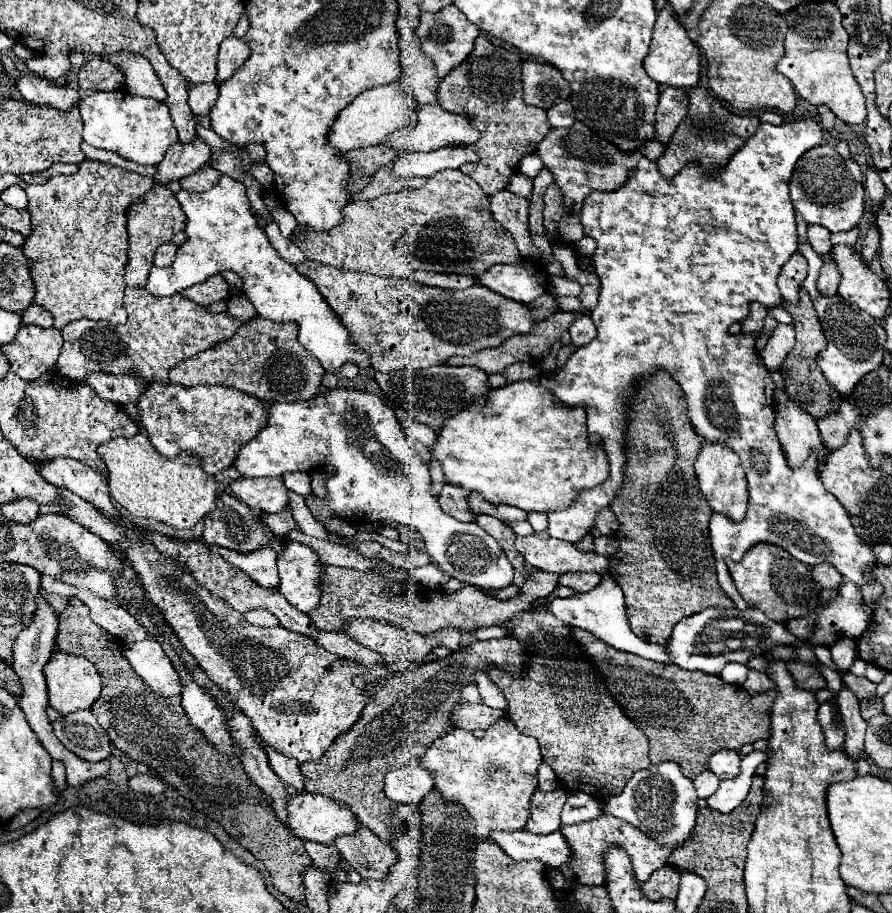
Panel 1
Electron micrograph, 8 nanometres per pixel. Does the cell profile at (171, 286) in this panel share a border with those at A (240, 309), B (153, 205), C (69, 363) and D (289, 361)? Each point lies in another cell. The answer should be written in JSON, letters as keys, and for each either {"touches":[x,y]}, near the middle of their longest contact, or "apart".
{"A":{"touches":[250,302]},"B":{"touches":[186,219]},"C":{"touches":[158,295]},"D":{"touches":[297,338]}}

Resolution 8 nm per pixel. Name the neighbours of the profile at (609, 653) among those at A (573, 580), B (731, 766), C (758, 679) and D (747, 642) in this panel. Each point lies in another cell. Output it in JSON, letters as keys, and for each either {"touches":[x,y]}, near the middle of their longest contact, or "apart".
{"A":"apart","B":{"touches":[717,751]},"C":{"touches":[756,693]},"D":{"touches":[696,670]}}

